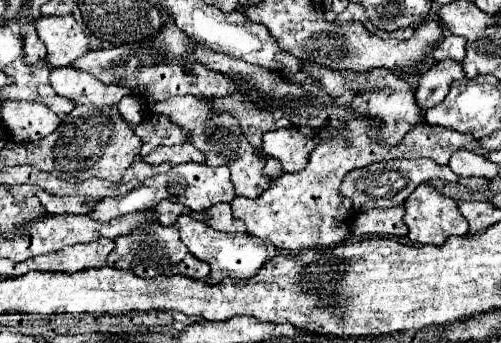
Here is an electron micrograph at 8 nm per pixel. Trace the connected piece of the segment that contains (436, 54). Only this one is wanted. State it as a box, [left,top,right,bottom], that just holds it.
[429,34,465,62]

